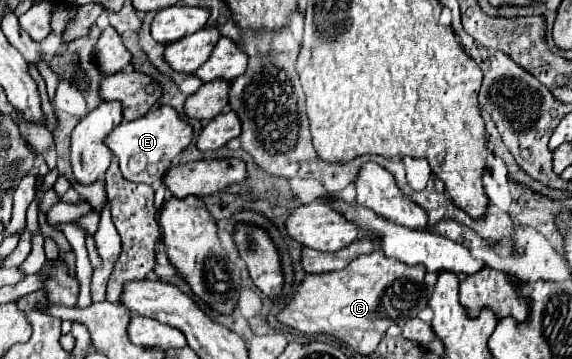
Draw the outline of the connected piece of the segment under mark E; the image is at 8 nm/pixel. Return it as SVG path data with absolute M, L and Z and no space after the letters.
M162 105L156 111L146 113L142 119L122 121L108 137L106 145L114 155L118 155L120 171L128 181L134 183L158 183L168 173L172 159L182 153L194 139L194 127L182 119L174 107Z

